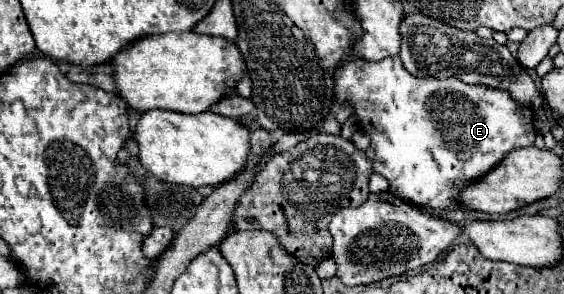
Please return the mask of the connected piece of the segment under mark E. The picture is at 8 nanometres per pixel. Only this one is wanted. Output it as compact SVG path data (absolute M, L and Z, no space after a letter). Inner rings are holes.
M386 57L378 63L366 59L348 59L336 69L334 79L336 99L350 101L354 105L354 115L358 117L360 129L372 139L372 147L376 151L374 173L386 177L390 187L398 189L416 205L448 211L458 209L460 191L464 185L482 179L488 175L488 171L500 165L500 161L512 149L530 147L536 139L534 111L516 103L508 89L468 85L460 79L416 79L402 67L398 57Z

